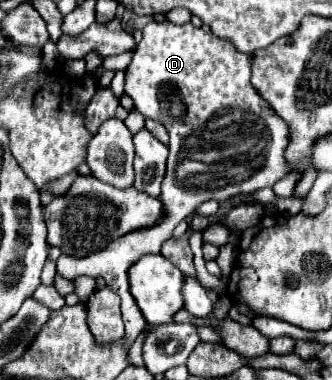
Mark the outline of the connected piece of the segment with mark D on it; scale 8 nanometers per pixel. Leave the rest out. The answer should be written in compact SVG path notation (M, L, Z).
M153 20L143 28L143 38L127 68L125 92L145 118L161 122L171 136L167 172L159 194L165 216L155 226L139 228L117 238L93 256L75 258L61 254L57 258L59 276L69 280L79 274L103 276L107 286L121 296L125 348L131 348L147 324L133 296L129 296L125 276L129 264L145 252L157 254L163 242L173 236L175 226L191 216L201 202L223 202L235 194L251 194L267 186L273 188L275 182L293 172L285 158L291 128L275 114L257 88L253 88L251 68L253 54L235 50L227 40L195 28L191 22L177 26L169 20Z

